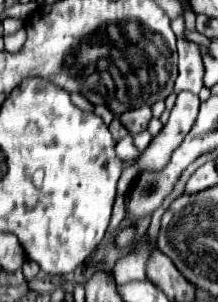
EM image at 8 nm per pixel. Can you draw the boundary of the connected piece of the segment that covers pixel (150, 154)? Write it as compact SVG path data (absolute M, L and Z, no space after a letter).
M180 91L176 97L176 103L170 111L170 119L164 125L164 129L156 135L156 139L150 143L150 147L140 157L140 163L136 167L130 167L122 171L122 177L118 181L117 195L128 192L130 183L142 173L142 171L154 171L162 169L166 161L170 161L170 153L182 143L182 137L190 131L190 125L194 125L194 117L198 115L200 99L198 95L190 91Z

